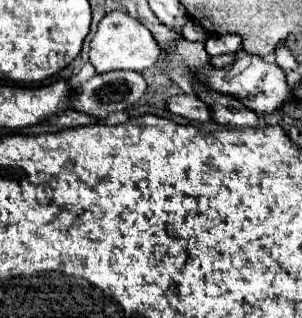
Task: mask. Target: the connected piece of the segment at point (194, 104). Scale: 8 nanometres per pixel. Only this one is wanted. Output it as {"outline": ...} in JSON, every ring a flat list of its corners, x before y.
{"outline":[[175,95,167,99,167,109,187,121,211,121,211,107,203,105,195,95]]}

